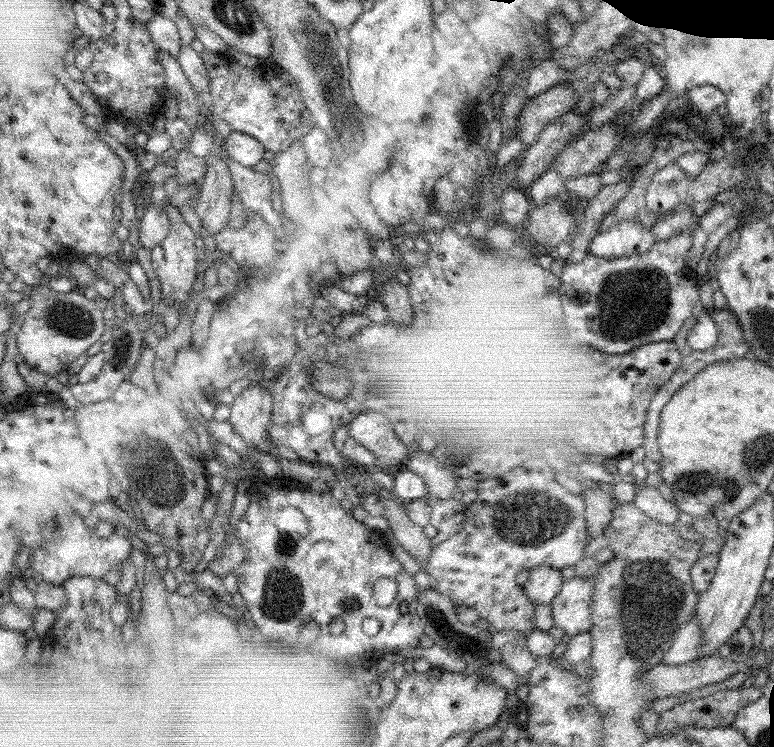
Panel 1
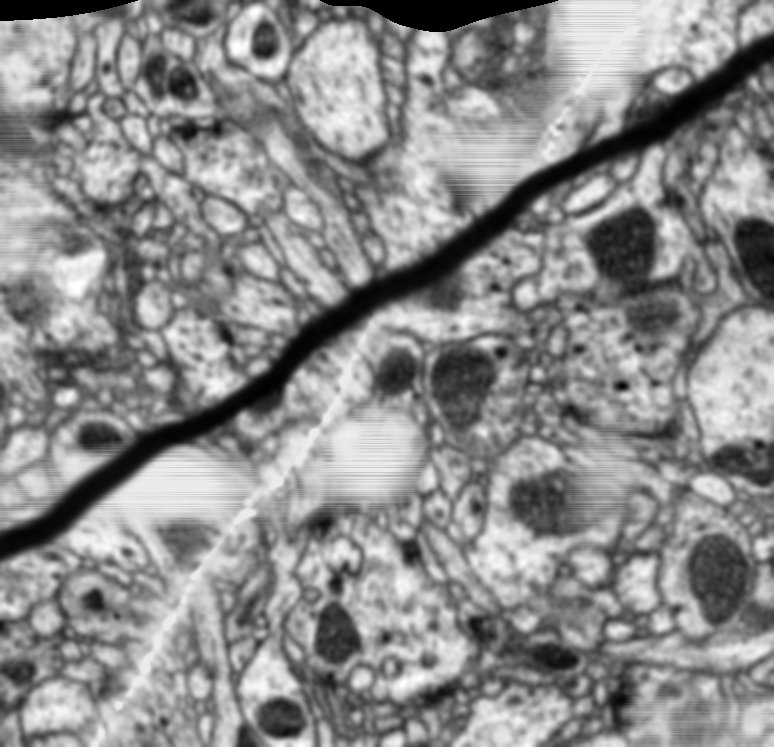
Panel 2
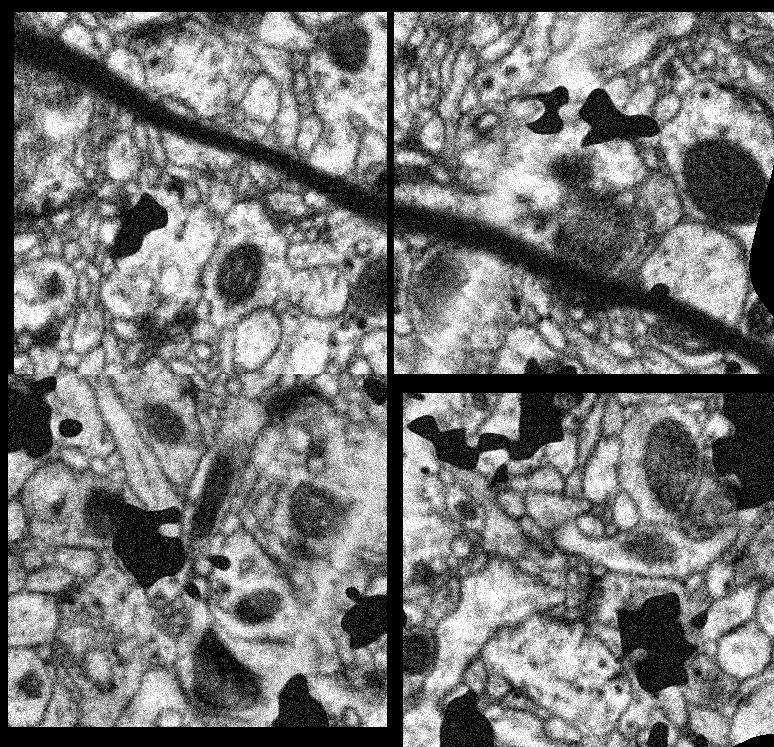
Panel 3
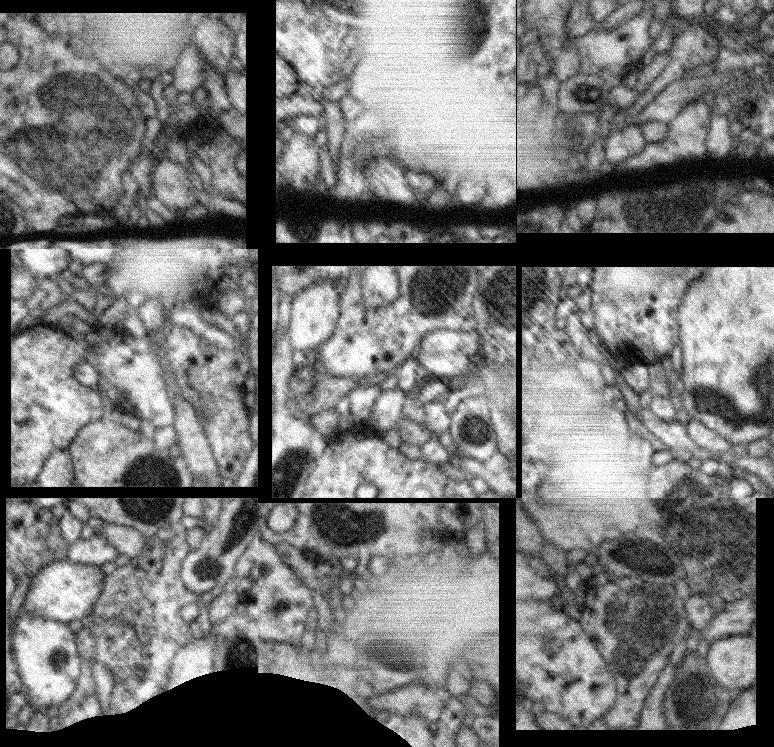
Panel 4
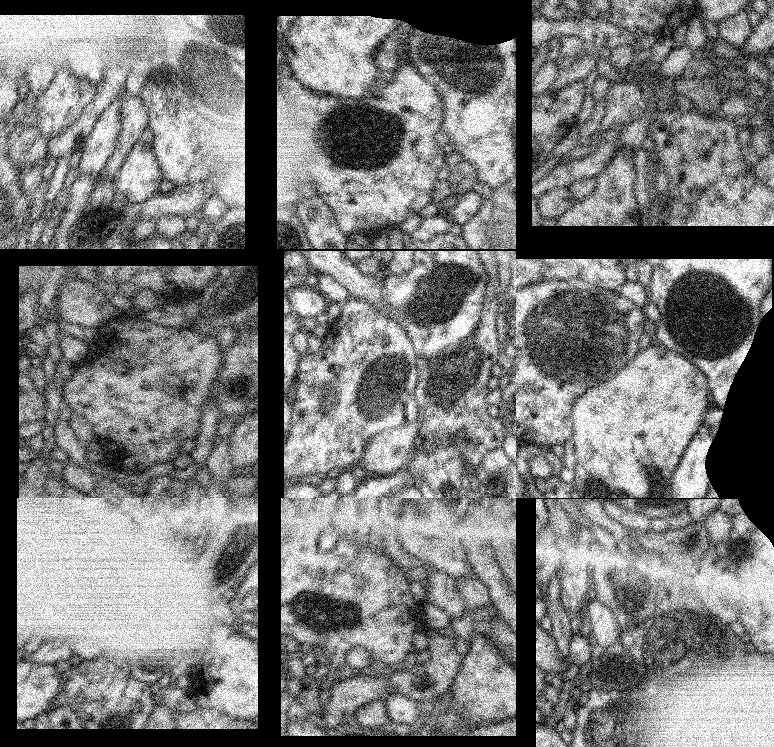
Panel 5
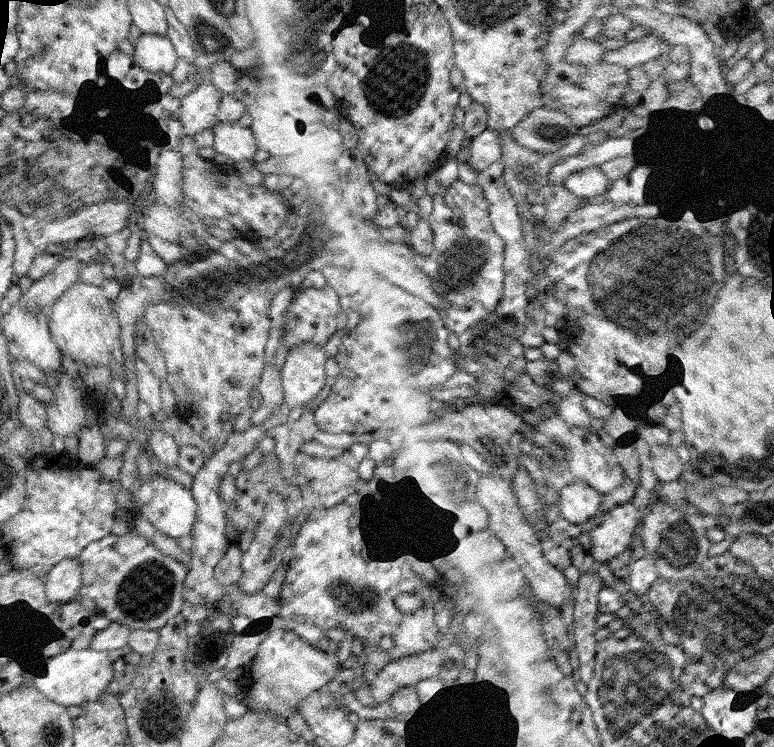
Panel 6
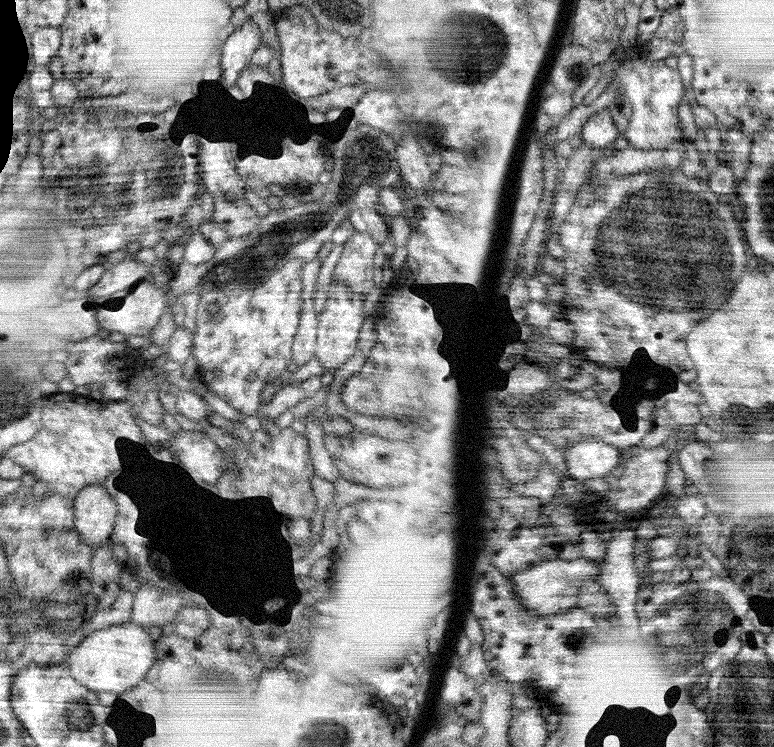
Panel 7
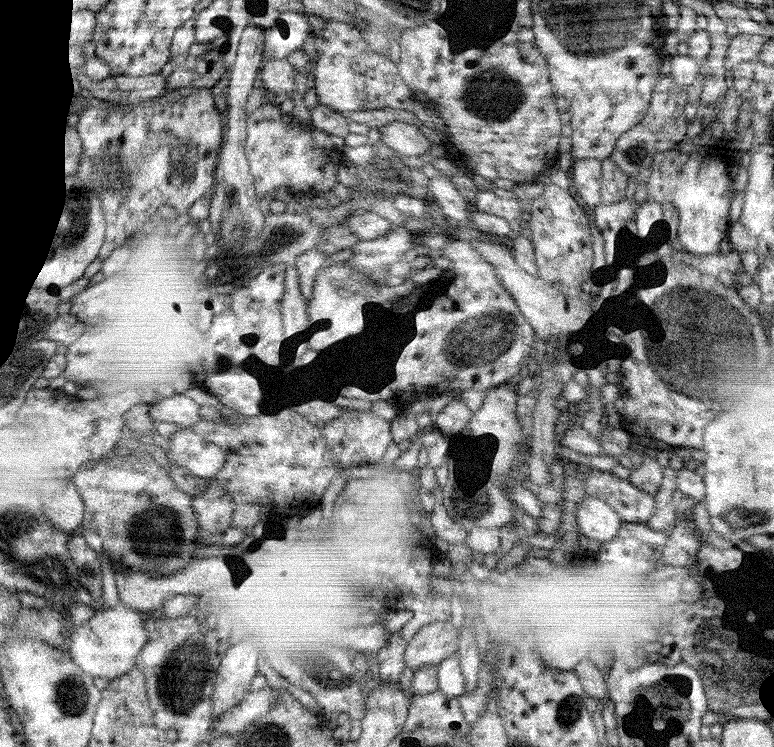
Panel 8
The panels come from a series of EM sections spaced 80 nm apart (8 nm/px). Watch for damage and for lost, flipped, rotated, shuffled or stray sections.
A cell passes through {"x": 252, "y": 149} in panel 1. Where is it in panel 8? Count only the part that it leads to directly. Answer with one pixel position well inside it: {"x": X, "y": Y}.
{"x": 279, "y": 77}

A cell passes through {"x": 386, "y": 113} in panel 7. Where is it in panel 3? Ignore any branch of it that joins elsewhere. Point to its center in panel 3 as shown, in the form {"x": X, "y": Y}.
{"x": 261, "y": 101}

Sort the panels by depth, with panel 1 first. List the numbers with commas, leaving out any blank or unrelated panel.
1, 2, 3, 4, 5, 6, 7, 8

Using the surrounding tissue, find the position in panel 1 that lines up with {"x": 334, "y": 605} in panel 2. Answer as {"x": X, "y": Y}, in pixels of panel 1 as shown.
{"x": 282, "y": 569}

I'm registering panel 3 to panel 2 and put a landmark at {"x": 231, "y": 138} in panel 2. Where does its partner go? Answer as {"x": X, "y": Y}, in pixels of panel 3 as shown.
{"x": 198, "y": 33}

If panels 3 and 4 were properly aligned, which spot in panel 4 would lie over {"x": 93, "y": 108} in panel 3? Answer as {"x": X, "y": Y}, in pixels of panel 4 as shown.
{"x": 141, "y": 134}

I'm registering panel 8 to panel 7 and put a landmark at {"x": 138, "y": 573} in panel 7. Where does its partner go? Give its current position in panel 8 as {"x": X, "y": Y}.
{"x": 114, "y": 563}

